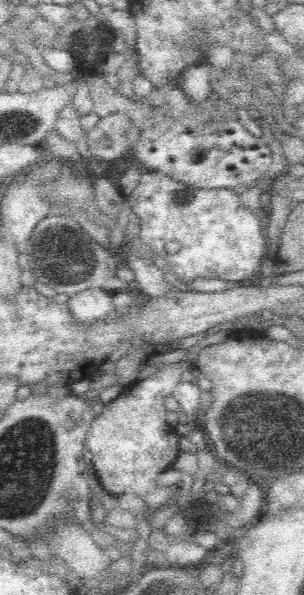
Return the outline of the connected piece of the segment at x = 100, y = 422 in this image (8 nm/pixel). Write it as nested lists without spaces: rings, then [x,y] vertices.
[[[184,363],[164,364],[157,372],[143,380],[137,380],[124,387],[122,393],[105,403],[104,408],[91,421],[86,434],[85,445],[93,455],[95,477],[102,485],[106,498],[120,493],[138,493],[145,501],[145,510],[160,507],[172,498],[179,485],[161,486],[156,477],[171,468],[181,452],[178,438],[181,433],[166,422],[166,398],[172,396],[176,384],[184,379],[184,371],[196,369]]]

